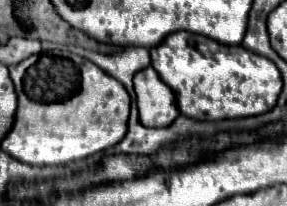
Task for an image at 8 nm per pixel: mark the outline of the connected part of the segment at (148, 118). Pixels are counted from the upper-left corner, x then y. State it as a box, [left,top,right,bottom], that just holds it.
[133,66,179,126]

